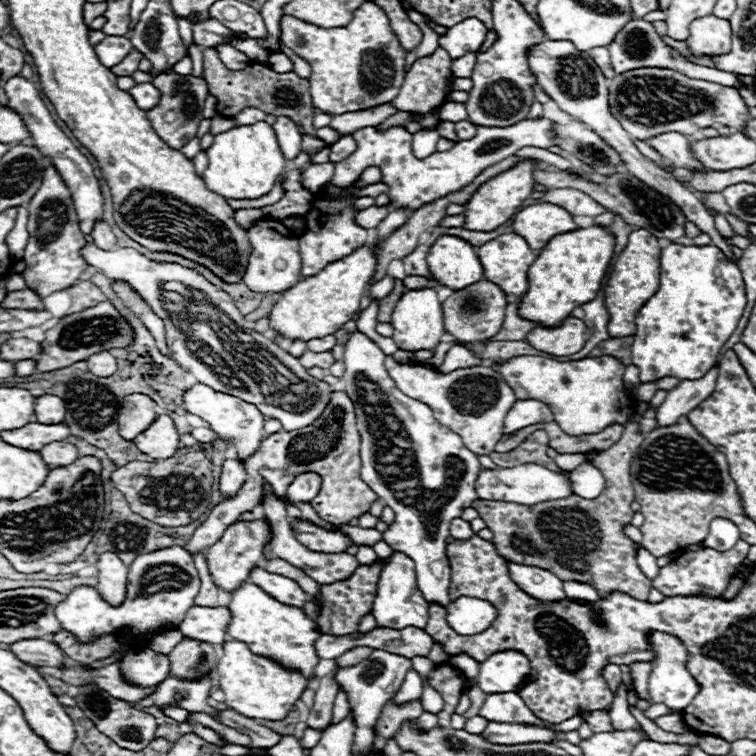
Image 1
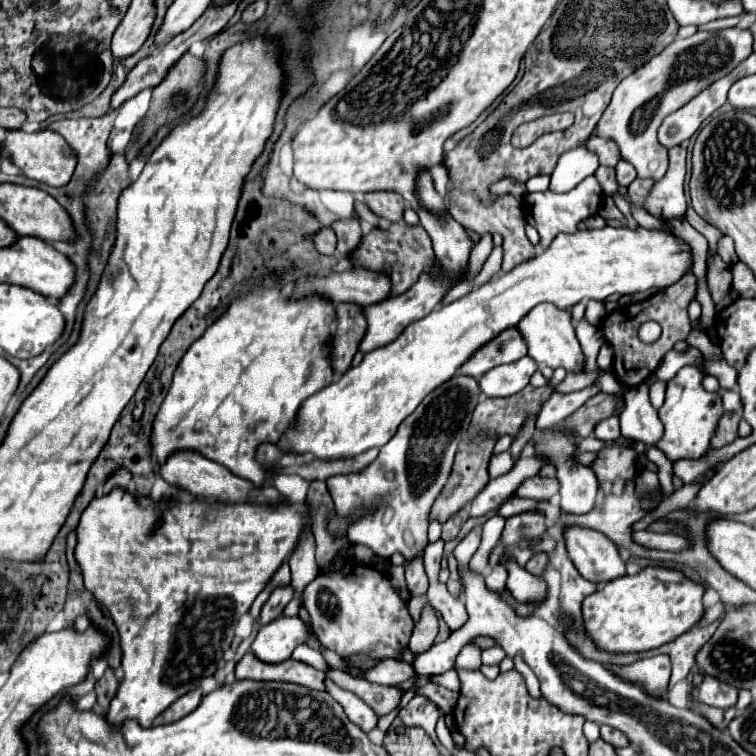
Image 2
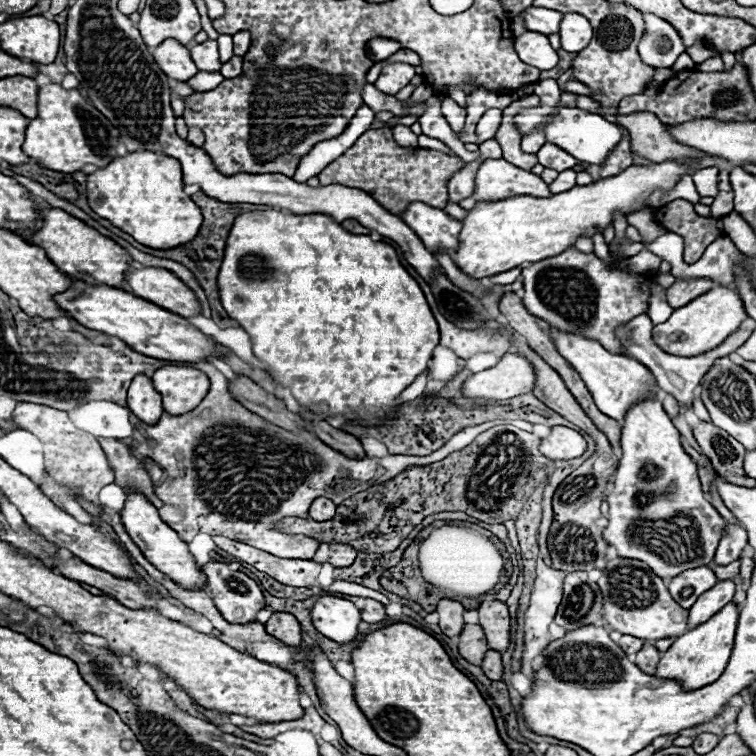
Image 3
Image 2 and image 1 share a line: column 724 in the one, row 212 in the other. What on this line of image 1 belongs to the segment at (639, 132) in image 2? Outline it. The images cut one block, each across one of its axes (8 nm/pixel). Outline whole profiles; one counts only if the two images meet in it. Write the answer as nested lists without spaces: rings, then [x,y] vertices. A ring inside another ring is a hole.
[[[52,164],[44,170],[42,186],[30,200],[28,212],[30,212],[30,220],[28,220],[30,238],[22,256],[26,264],[26,270],[22,272],[22,278],[26,280],[26,288],[32,288],[40,296],[48,296],[56,290],[64,290],[76,284],[80,280],[80,274],[88,268],[84,258],[80,258],[78,254],[80,248],[86,244],[86,238],[78,228],[78,218],[70,192]]]

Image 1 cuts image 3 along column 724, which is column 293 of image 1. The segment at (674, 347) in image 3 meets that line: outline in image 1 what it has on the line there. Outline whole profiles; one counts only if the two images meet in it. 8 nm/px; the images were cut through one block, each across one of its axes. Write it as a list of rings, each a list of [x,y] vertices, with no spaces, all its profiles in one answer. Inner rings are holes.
[[[362,244],[348,256],[328,262],[316,276],[298,282],[292,290],[282,294],[282,300],[270,312],[270,326],[274,332],[286,338],[300,338],[304,342],[312,338],[324,338],[338,332],[358,310],[358,302],[364,296],[372,276],[376,272],[376,244]]]

